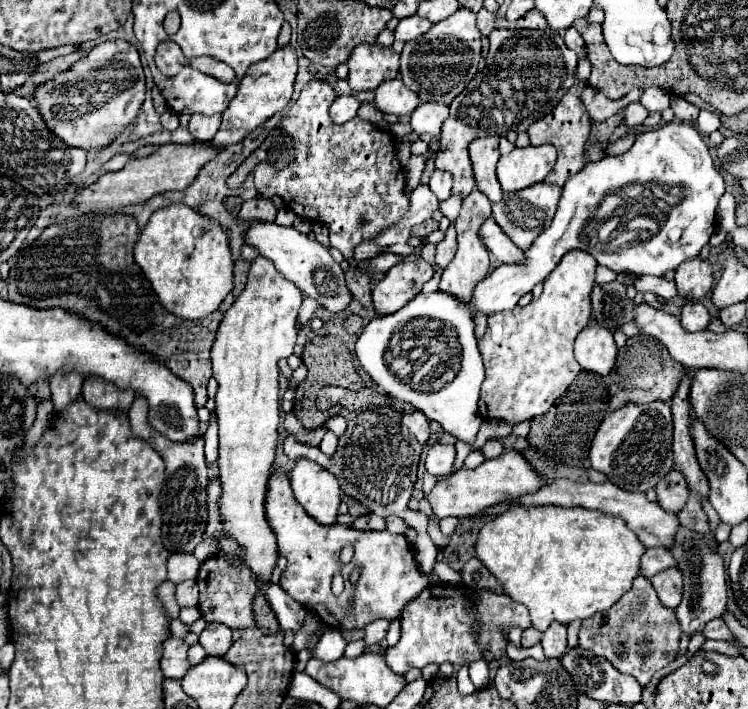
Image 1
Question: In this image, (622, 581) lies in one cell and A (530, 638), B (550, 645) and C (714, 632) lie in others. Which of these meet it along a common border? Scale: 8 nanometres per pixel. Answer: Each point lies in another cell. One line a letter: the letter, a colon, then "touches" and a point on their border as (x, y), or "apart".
A: touches (537, 628)
B: touches (553, 622)
C: apart

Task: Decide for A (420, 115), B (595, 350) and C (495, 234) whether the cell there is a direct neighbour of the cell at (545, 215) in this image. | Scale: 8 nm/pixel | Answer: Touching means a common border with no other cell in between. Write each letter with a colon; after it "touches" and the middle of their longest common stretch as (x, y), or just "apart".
A: apart
B: apart
C: touches (507, 235)

